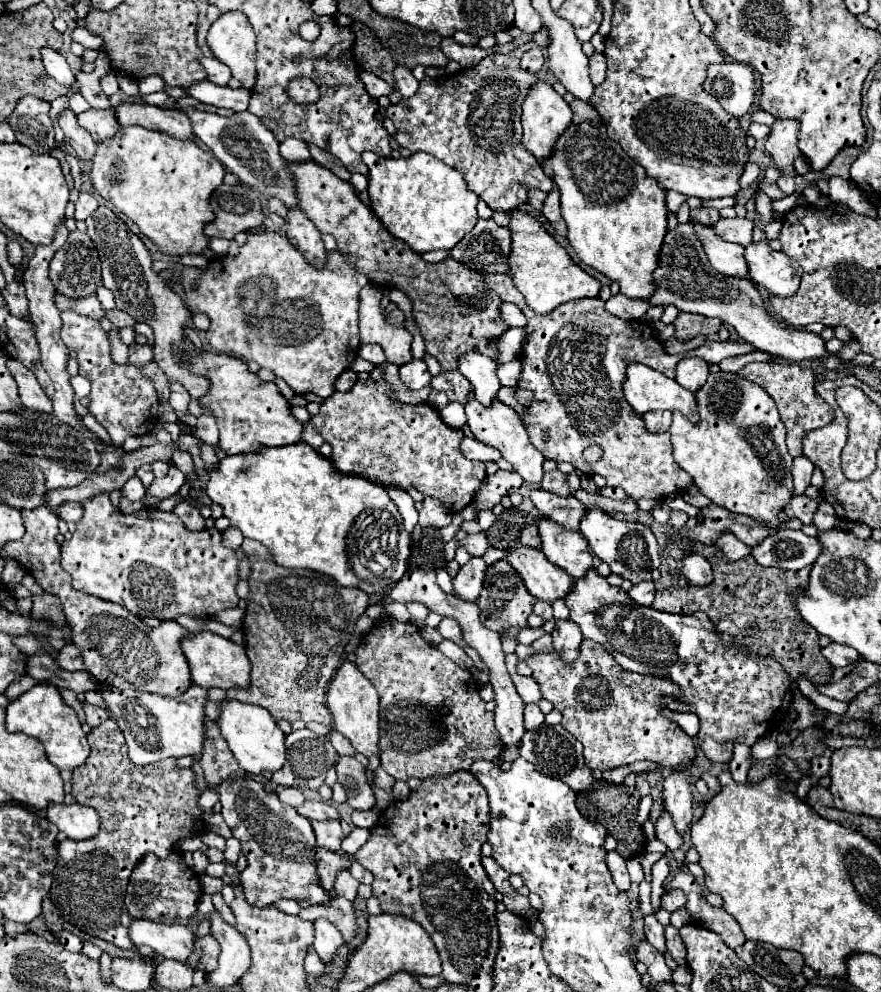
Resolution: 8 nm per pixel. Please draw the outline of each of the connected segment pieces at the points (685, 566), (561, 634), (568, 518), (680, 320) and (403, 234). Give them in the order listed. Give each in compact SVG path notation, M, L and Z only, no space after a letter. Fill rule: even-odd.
M688 552L682 558L680 572L686 576L690 584L696 584L696 586L706 586L712 582L712 566L702 554L696 554L696 552Z
M556 620L556 628L552 632L554 640L554 650L564 658L564 660L574 660L580 650L582 642L582 632L572 620Z
M538 488L530 492L530 498L542 516L562 526L568 526L568 530L578 530L578 522L582 520L582 514L584 514L584 504L578 502L572 494L558 496L554 492L546 492Z
M680 312L678 318L674 320L676 338L680 338L680 340L688 340L688 338L694 338L694 336L712 338L718 332L720 324L722 322L718 318L706 318L706 316L688 314L688 312Z
M364 152L362 160L370 168L370 208L392 236L404 240L418 254L452 250L476 226L478 194L468 190L464 176L442 160L426 152L400 160L382 160L378 154Z

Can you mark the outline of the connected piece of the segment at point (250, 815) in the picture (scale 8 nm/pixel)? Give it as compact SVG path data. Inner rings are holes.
M250 774L230 778L218 786L222 816L232 828L234 838L242 842L242 852L248 858L246 870L240 874L248 902L268 906L282 898L294 898L302 908L330 900L330 894L318 886L314 870L316 836L310 820L302 818L296 808L280 802L276 792L266 792L264 784Z

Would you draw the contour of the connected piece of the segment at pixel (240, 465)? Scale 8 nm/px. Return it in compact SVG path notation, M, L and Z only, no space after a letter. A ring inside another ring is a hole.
M298 442L298 444L292 444L292 446L284 446L284 448L262 446L262 448L258 450L258 454L254 452L254 454L226 456L226 458L218 460L216 468L208 470L208 482L206 482L206 486L204 486L204 492L206 492L206 496L208 496L214 504L220 504L220 506L224 508L224 516L230 520L230 524L232 524L234 528L238 528L238 530L242 532L244 538L258 540L258 542L262 542L266 548L270 548L270 550L272 550L272 558L274 558L280 566L286 566L286 568L308 568L308 570L314 570L314 572L332 574L332 578L336 578L338 584L342 584L342 586L354 586L354 588L360 588L360 590L364 590L364 592L368 592L368 594L380 592L380 590L384 588L384 586L380 584L378 574L368 574L366 580L362 580L362 578L356 576L356 572L354 572L352 566L350 566L350 558L348 558L348 550L346 550L346 536L348 536L348 532L350 532L354 520L358 518L358 514L364 512L364 510L374 510L374 508L388 510L388 512L392 514L392 526L400 526L400 530L404 530L404 526L402 526L402 516L398 514L398 508L396 508L394 502L390 500L390 496L388 496L388 492L386 492L384 486L378 486L378 484L374 484L374 482L370 482L370 480L366 480L366 478L362 478L362 476L356 476L356 474L342 474L342 472L338 472L338 470L334 468L334 464L332 464L328 458L324 458L320 452L316 452L316 450L314 450L312 446L308 446L306 442Z

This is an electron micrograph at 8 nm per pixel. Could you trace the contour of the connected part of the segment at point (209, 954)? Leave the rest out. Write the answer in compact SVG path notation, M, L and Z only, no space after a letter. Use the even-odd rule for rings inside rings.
M208 934L208 936L196 938L194 948L184 964L190 966L192 970L202 970L202 972L210 974L212 970L218 968L218 954L220 954L220 946L214 940L214 936Z

